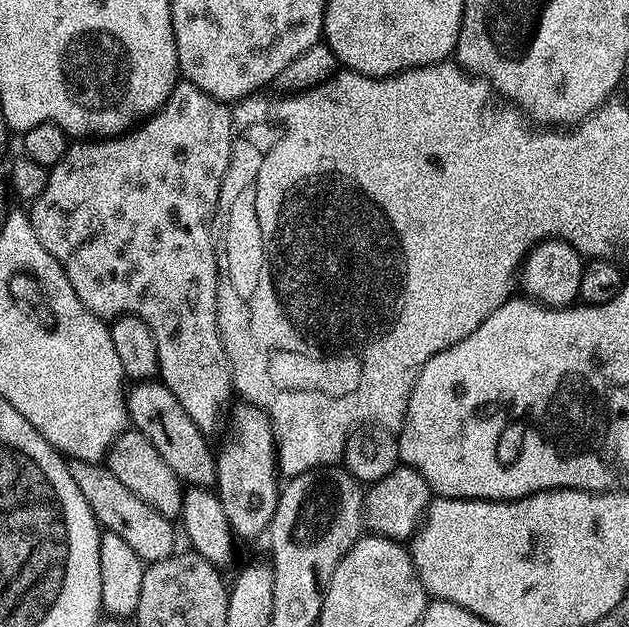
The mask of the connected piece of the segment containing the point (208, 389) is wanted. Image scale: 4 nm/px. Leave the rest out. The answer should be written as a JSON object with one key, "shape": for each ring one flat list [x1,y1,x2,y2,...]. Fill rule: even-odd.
{"shape":[[186,80,176,81,173,92,165,100,165,104,156,114,152,114,150,118,139,123,138,126,127,131,126,134,117,134,114,138,101,138,98,140,75,140,68,145,67,151,61,156,61,160,57,161,55,166,48,169,47,183,45,184,45,192,41,192,41,196,37,196,37,200,30,203,29,217,33,224,33,232,37,232,37,240,41,240,41,244,45,248,45,252,49,252,49,256,53,256,61,264,61,268,65,268,65,276,69,276,69,284,73,284,73,292,77,292,77,296,81,296,81,304,85,304,85,308,89,308,94,314,102,315,103,302,115,302,116,311,119,314,138,314,140,320,147,325,149,332,153,332,153,340,157,340,157,360,159,361,158,377,163,385,169,388,169,392,173,392,173,396,177,396,177,401,181,404,181,408,185,408,185,412,189,415,189,420,193,420,193,424,197,424,197,428,203,435,211,436,215,429,219,426,219,417,224,417,225,406,223,410,223,401,227,397,232,397,233,383,231,380,231,365,227,359,227,353,223,347,223,341,219,335,219,321,217,320,217,296,219,295,219,258,217,257,217,242,211,239,211,226,207,222,216,221,217,211,219,208,219,193,221,192,221,184,225,172,229,168,229,160,231,159,231,144,233,141,233,110,226,102,219,102,213,96,209,96,209,92,201,92,201,88,197,88,197,84]]}

